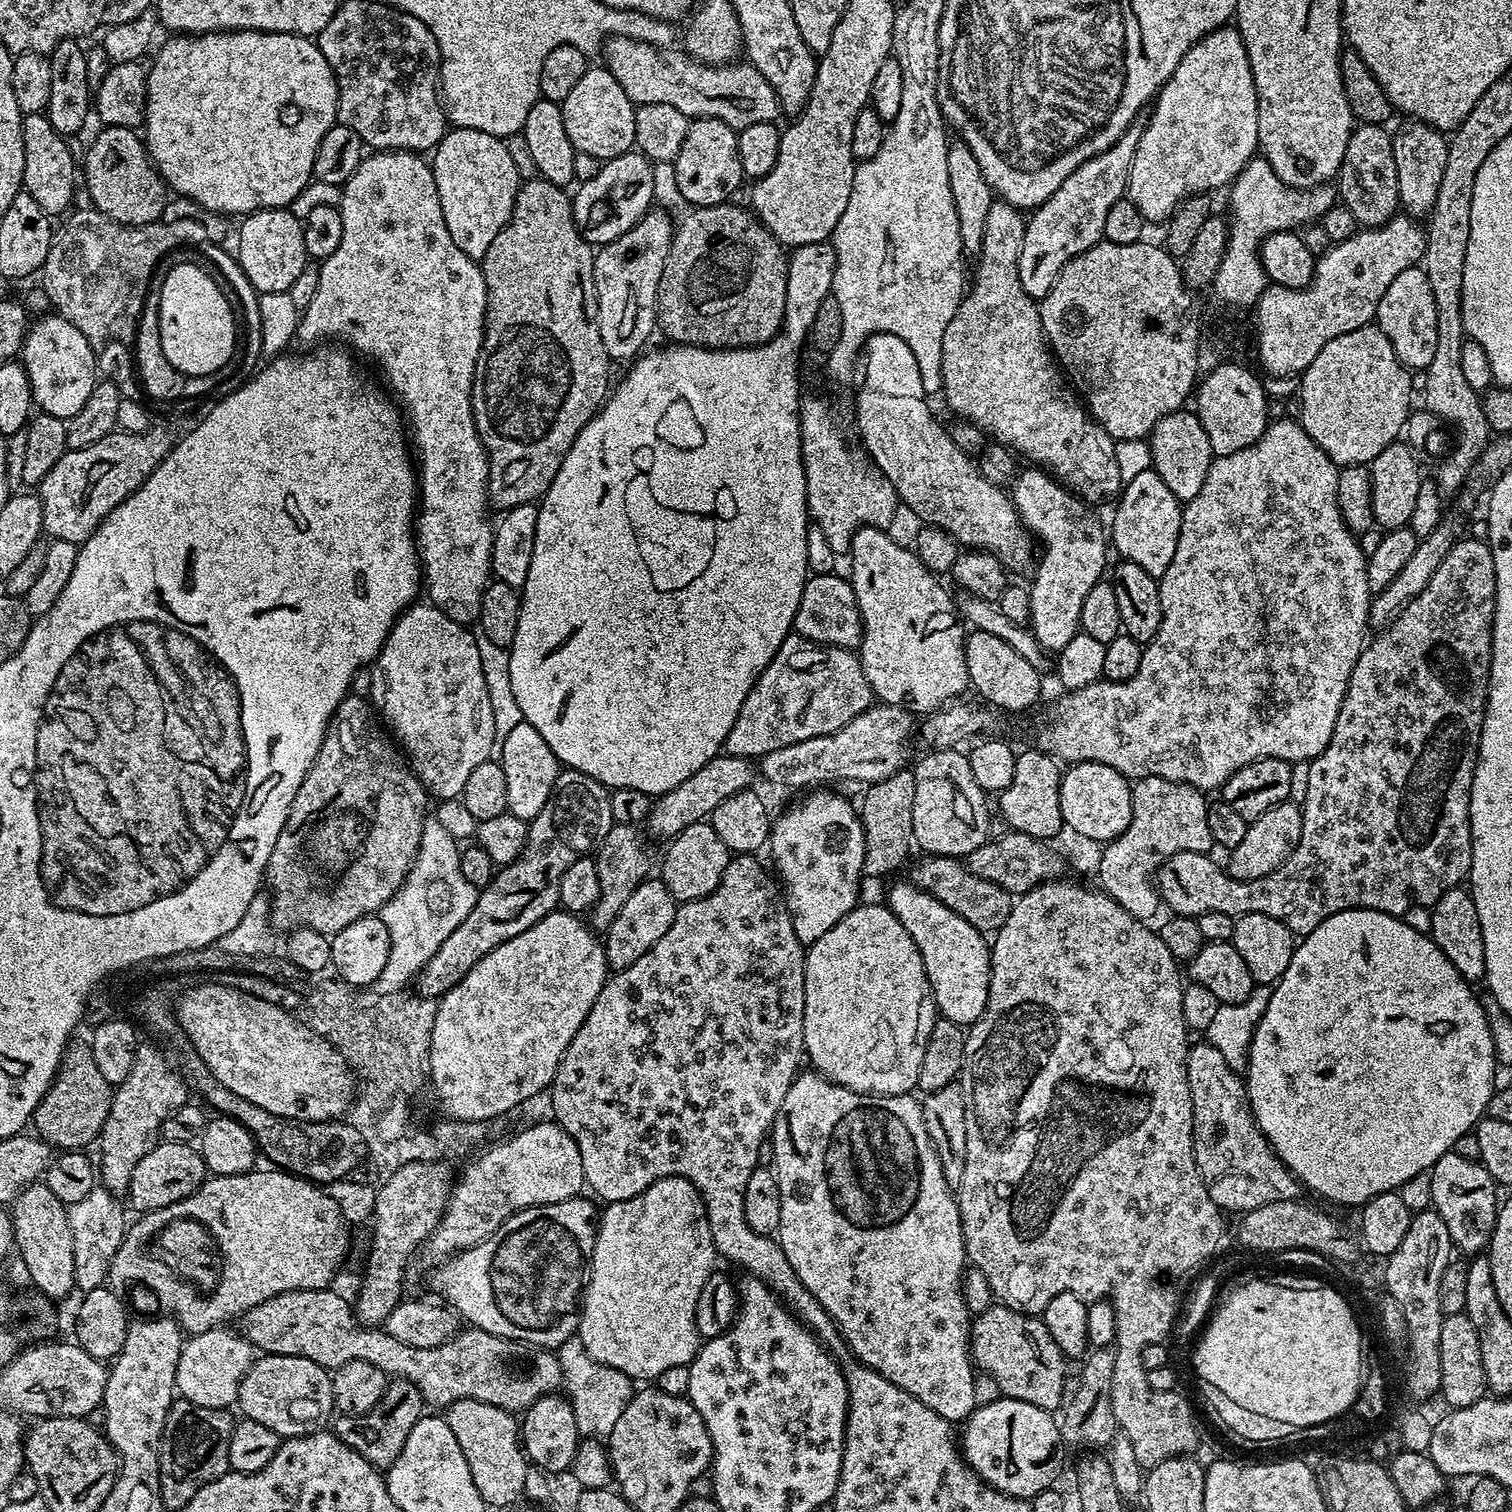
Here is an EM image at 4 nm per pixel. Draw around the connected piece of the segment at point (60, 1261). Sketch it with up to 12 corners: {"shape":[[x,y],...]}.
{"shape":[[47,1183],[10,1205],[15,1251],[41,1297],[76,1288],[66,1205]]}

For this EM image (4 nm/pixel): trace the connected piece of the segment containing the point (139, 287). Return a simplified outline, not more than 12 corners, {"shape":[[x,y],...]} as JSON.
{"shape":[[91,206],[52,233],[43,295],[93,346],[136,339],[158,262],[209,240]]}

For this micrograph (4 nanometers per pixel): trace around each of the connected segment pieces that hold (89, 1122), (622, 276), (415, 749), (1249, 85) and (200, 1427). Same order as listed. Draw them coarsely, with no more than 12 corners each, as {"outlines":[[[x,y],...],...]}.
{"outlines":[[[69,1043],[30,1121],[56,1150],[87,1149],[114,1086],[91,1043]],[[649,210],[595,253],[609,361],[641,355],[674,220]],[[398,617],[370,700],[425,789],[464,800],[496,749],[476,632]],[[1237,28],[1160,89],[1126,196],[1145,221],[1231,185],[1260,146]],[[173,1399],[160,1497],[179,1510],[230,1470],[233,1413]]]}

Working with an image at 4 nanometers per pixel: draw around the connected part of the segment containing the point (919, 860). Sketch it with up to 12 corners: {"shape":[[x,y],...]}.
{"shape":[[913,851],[898,873],[975,932],[1004,925],[1009,897],[964,860]]}

